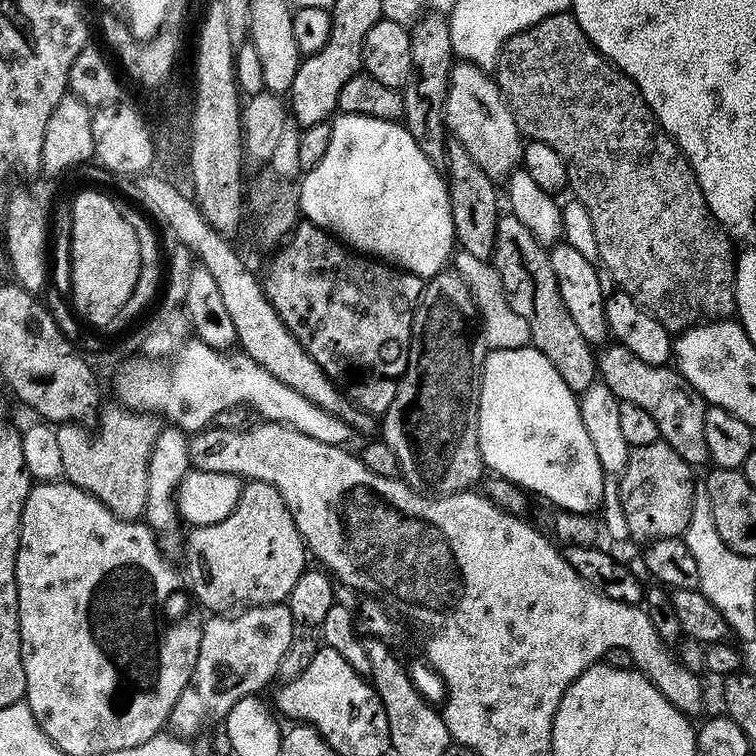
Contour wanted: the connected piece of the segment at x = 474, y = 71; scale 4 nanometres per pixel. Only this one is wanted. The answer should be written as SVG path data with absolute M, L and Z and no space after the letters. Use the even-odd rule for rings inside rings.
M471 62L453 63L452 73L448 76L448 93L444 102L444 126L450 133L451 139L462 142L467 152L486 170L491 180L500 182L512 175L513 171L521 167L524 159L525 141L520 135L518 126L514 122L514 114L510 114L508 103L500 93L500 87L495 79L485 69L479 68Z

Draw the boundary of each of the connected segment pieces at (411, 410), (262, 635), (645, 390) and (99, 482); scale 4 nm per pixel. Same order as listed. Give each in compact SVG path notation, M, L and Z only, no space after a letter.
M452 270L427 277L412 315L412 337L406 370L400 379L398 394L394 394L394 402L390 402L390 406L382 413L382 440L394 452L404 483L409 484L415 492L448 496L451 492L469 491L481 483L486 469L480 453L478 410L480 373L484 371L485 355L484 341L478 335L476 305L462 278Z
M284 602L248 606L243 610L237 611L235 614L216 614L213 615L211 619L212 621L207 621L206 626L202 630L202 638L200 639L200 645L198 646L198 662L194 662L194 670L190 674L190 682L186 682L186 690L182 690L182 694L178 694L178 702L174 702L174 710L170 717L171 731L181 738L195 738L201 735L201 733L205 731L204 727L206 727L211 720L218 720L218 722L223 721L227 712L236 702L240 702L248 697L255 697L257 694L262 693L260 691L262 691L272 679L274 681L277 679L280 671L280 663L282 662L282 654L286 654L286 650L290 650L290 646L294 639L294 633L292 633L294 619L289 605Z
M615 342L604 347L608 346L609 348L599 349L596 357L599 379L622 402L634 402L634 406L642 406L642 410L646 410L646 414L650 414L650 418L654 418L654 422L658 425L660 439L665 444L669 444L687 464L693 466L707 465L709 458L704 415L709 405L706 403L704 396L698 394L698 390L694 390L694 386L690 386L690 382L675 367L642 362L642 358L630 354L630 350L626 350L626 346Z
M117 406L108 408L99 413L100 425L96 433L87 432L85 425L80 422L61 424L56 428L58 438L58 451L62 457L63 479L69 484L86 490L98 502L106 505L111 512L123 520L140 520L146 510L146 498L148 497L148 463L152 447L156 441L158 431L157 417L152 414L133 412L131 408Z

